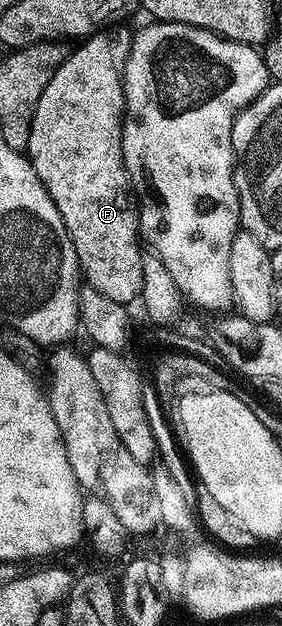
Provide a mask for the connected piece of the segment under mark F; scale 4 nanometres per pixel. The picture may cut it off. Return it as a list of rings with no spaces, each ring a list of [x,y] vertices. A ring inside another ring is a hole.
[[[115,26],[85,37],[75,47],[79,48],[67,55],[65,62],[56,70],[56,74],[52,74],[52,82],[48,82],[48,86],[44,86],[44,94],[40,94],[40,102],[36,102],[36,114],[32,118],[32,130],[28,138],[28,146],[25,149],[34,165],[36,174],[40,178],[40,182],[48,190],[56,210],[60,210],[60,218],[72,238],[72,246],[76,246],[78,266],[85,283],[91,288],[100,290],[100,294],[104,294],[104,298],[112,298],[112,302],[127,306],[133,305],[133,300],[135,303],[142,295],[142,253],[144,251],[143,245],[140,243],[138,208],[136,207],[135,197],[132,195],[130,175],[126,173],[126,163],[122,157],[122,117],[126,106],[126,99],[122,93],[122,67],[126,65],[126,59],[130,53],[131,39],[131,29],[126,29],[126,26]]]

